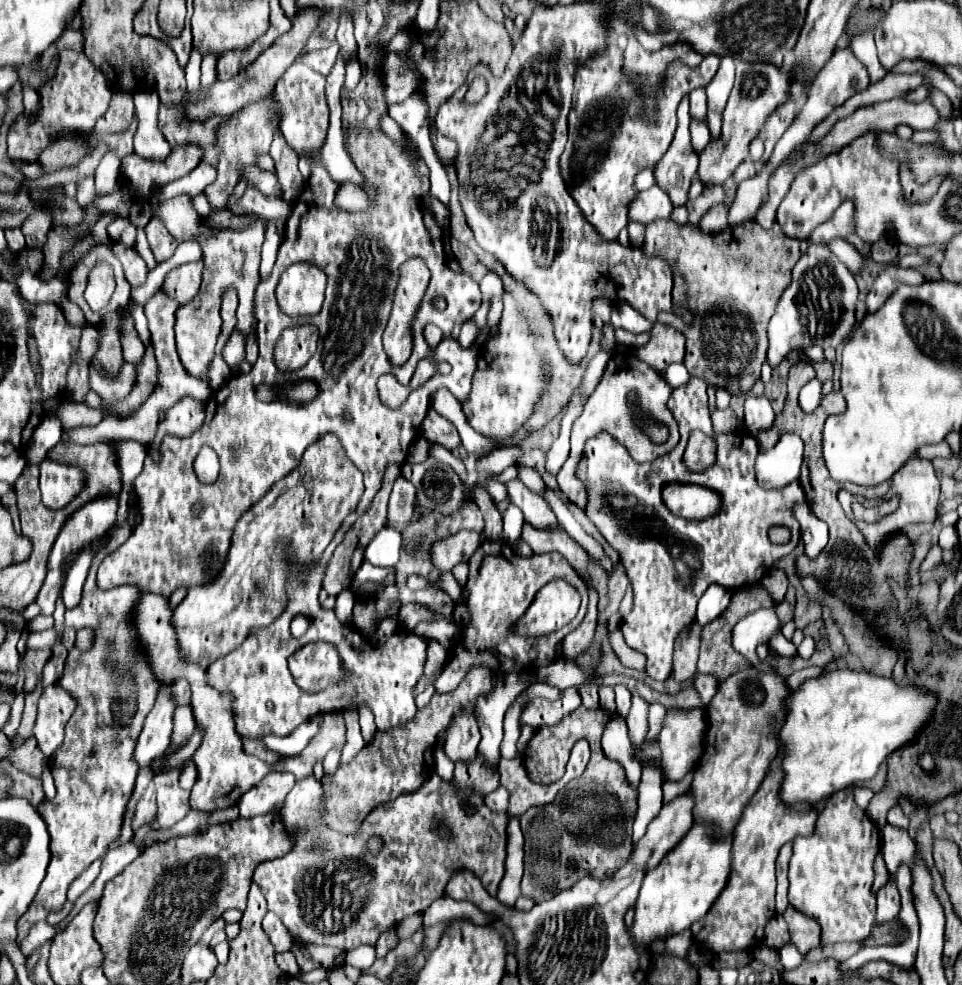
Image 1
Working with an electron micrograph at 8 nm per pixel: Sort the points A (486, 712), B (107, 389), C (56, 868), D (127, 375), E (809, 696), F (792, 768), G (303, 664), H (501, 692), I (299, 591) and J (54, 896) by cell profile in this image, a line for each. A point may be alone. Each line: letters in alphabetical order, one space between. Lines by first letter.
A H
B D
C J
E F
G
I

